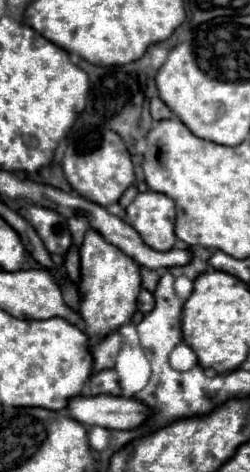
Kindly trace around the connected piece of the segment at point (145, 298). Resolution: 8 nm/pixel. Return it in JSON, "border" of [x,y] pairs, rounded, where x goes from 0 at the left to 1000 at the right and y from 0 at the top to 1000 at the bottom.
{"border":[[[560,614],[560,623],[552,623],[552,657],[584,665],[608,653],[616,653],[616,627],[592,614]]]}

